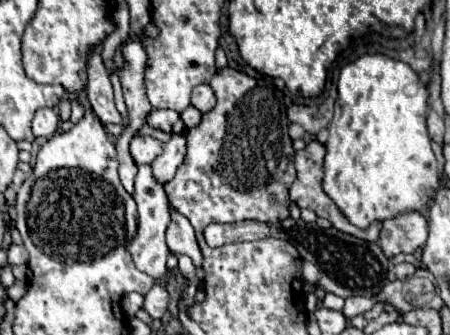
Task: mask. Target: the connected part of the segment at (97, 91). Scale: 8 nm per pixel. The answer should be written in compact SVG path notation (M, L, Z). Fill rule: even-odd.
M101 46L93 48L91 60L89 60L89 86L87 86L87 100L97 114L97 118L107 126L107 124L119 124L121 114L115 108L113 102L113 86L111 80L105 72L105 66L101 62Z

